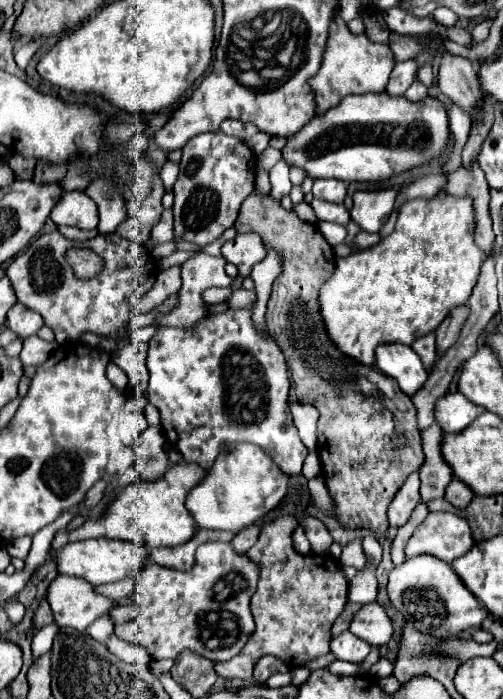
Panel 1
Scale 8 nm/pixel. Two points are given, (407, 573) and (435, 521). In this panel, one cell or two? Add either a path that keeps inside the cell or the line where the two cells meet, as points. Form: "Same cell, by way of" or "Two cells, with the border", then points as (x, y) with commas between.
Two cells, with the border (408, 557), (430, 555), (435, 556), (438, 560), (443, 560), (445, 563), (450, 563)

